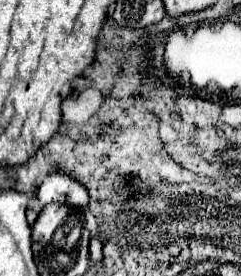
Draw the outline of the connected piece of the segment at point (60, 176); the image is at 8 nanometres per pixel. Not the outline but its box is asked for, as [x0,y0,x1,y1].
[37,171,89,207]

